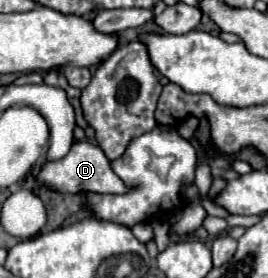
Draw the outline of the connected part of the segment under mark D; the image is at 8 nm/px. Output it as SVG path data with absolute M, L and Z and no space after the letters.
M76 141L70 149L70 153L66 157L62 157L60 161L50 161L42 165L40 171L40 179L62 193L80 193L80 191L90 191L90 193L98 193L98 195L120 195L120 193L128 193L132 191L112 169L112 161L104 155L104 151L88 141Z

